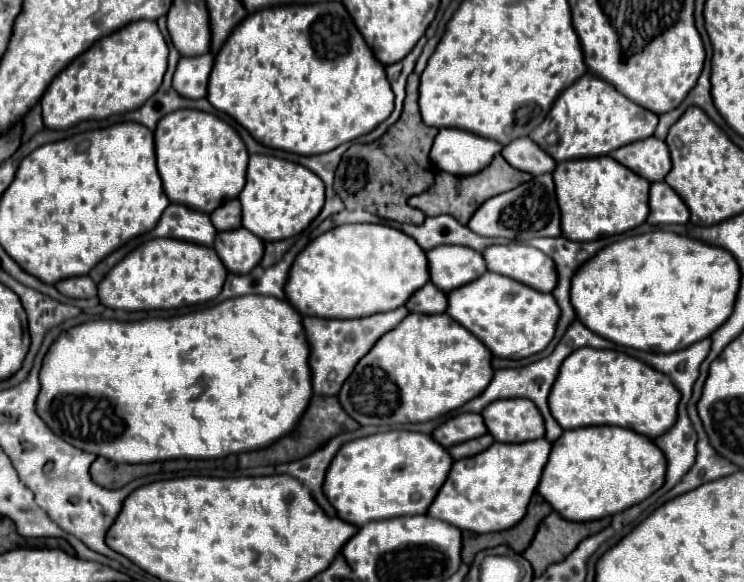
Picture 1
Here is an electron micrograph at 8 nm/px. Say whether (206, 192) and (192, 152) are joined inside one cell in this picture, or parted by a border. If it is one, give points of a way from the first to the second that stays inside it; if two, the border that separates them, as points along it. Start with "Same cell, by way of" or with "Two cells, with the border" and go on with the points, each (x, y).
Same cell, by way of (204, 181), (206, 171), (197, 161)

